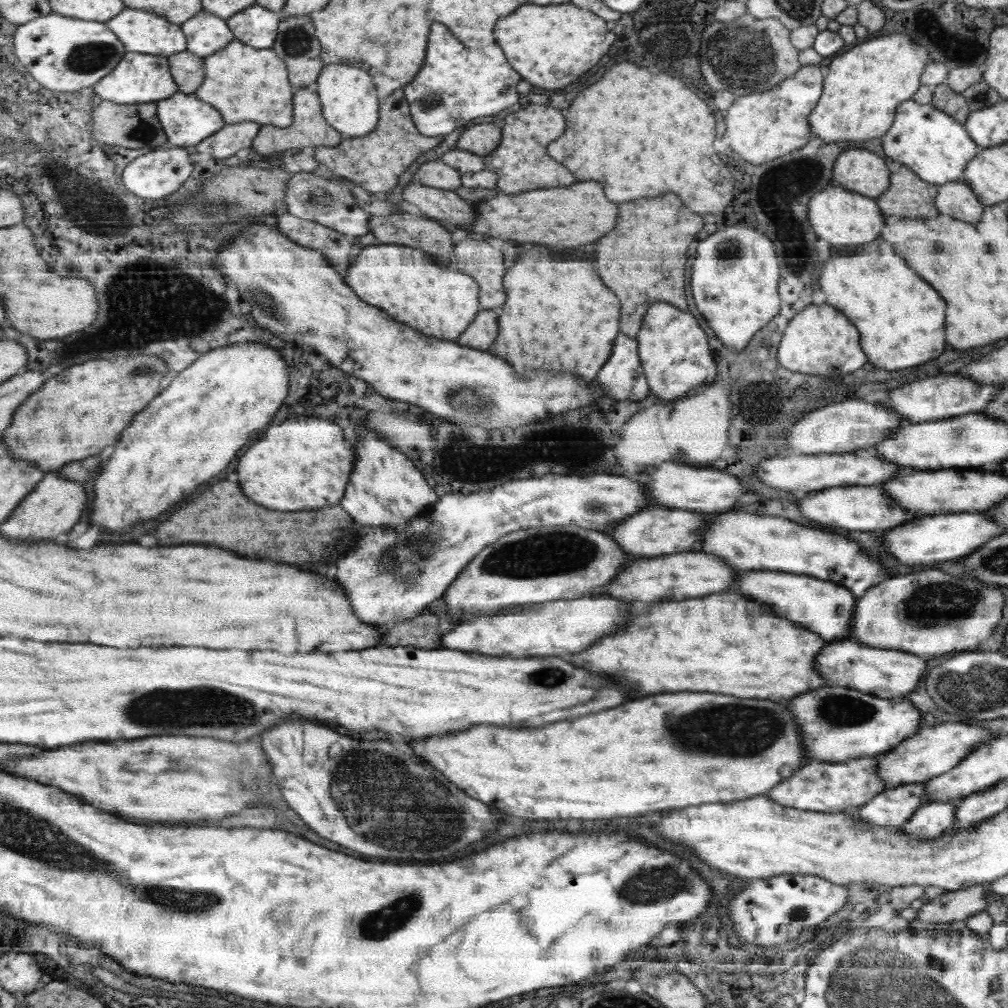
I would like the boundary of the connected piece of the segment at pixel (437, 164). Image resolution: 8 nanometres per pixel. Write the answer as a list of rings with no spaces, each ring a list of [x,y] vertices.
[[[440,159],[428,161],[419,167],[413,176],[419,184],[452,191],[458,190],[462,185],[462,173]]]

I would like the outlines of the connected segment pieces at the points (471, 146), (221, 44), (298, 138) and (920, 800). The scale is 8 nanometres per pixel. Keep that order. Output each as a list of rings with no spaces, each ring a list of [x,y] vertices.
[[[496,123],[475,124],[460,135],[456,146],[472,154],[484,157],[495,151],[502,142],[502,128]]]
[[[208,10],[188,20],[182,28],[189,40],[187,50],[202,58],[223,51],[236,39],[229,20]]]
[[[301,87],[296,92],[296,116],[294,116],[294,124],[288,128],[274,128],[274,126],[264,126],[264,132],[260,132],[260,136],[256,136],[256,142],[252,143],[252,148],[262,156],[272,156],[276,152],[284,152],[285,150],[296,150],[301,147],[335,147],[343,142],[344,134],[338,132],[332,125],[327,123],[327,119],[322,116],[321,102],[319,93],[314,90],[308,90]]]
[[[904,784],[884,790],[851,814],[868,824],[900,828],[922,805],[928,803],[925,784]]]

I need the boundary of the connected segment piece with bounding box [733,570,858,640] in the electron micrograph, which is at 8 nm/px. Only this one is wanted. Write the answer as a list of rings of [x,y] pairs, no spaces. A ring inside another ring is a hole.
[[[758,570],[758,572],[740,572],[736,578],[738,590],[744,596],[752,600],[760,600],[766,604],[776,604],[775,610],[780,610],[780,616],[794,620],[802,624],[804,628],[812,628],[812,632],[818,632],[824,636],[824,640],[836,640],[851,634],[852,614],[854,614],[854,596],[850,590],[842,588],[835,582],[820,580],[814,576],[802,576],[802,574],[786,574],[786,572],[770,572],[770,570]]]

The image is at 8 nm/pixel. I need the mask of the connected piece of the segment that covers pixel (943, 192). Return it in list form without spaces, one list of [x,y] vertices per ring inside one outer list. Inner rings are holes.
[[[962,179],[939,185],[935,198],[935,207],[939,214],[955,217],[956,220],[977,224],[986,210],[986,206],[975,195],[975,191]]]

